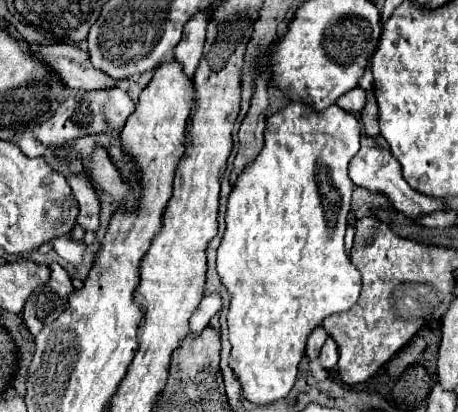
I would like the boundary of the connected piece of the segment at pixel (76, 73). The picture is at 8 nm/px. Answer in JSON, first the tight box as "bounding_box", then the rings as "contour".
{"bounding_box":[31,43,119,91],"contour":[[[55,43],[47,47],[31,45],[31,49],[35,51],[37,59],[55,67],[63,83],[71,89],[97,91],[97,89],[109,89],[119,85],[119,79],[113,79],[101,69],[93,67],[89,61],[89,53],[79,47],[67,43]]]}

